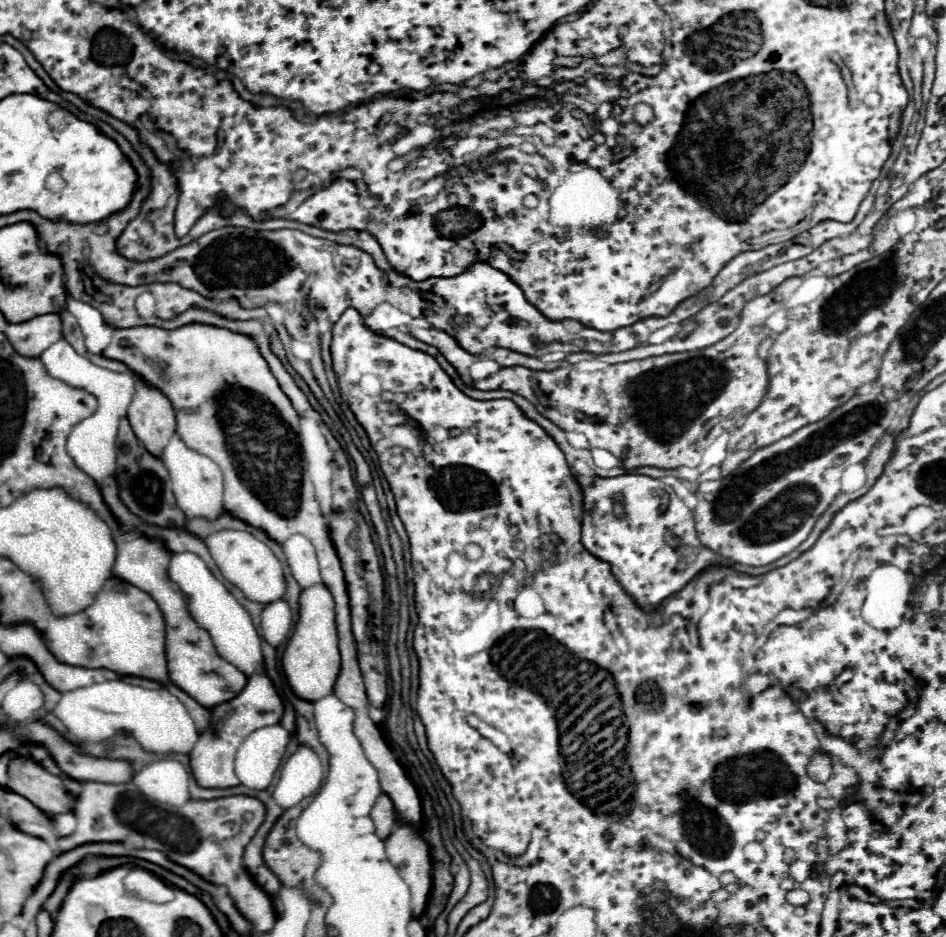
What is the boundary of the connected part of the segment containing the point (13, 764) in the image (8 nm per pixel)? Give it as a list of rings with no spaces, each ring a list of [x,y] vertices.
[[[12,757],[8,763],[8,777],[8,789],[26,797],[46,815],[56,817],[72,809],[62,779],[50,775],[32,759],[24,761],[20,757]]]

